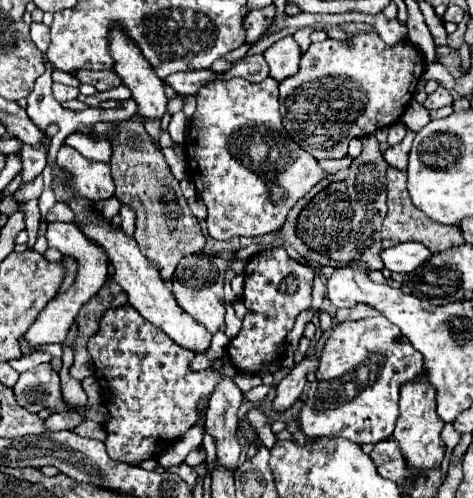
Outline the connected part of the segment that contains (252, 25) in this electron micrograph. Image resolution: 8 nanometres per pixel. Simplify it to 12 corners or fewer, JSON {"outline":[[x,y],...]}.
{"outline":[[275,5],[245,17],[247,43],[271,27]]}

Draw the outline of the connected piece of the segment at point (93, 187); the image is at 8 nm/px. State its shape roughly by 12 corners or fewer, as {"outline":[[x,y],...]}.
{"outline":[[63,145],[57,163],[73,175],[53,181],[57,201],[113,197],[109,163],[85,159]]}

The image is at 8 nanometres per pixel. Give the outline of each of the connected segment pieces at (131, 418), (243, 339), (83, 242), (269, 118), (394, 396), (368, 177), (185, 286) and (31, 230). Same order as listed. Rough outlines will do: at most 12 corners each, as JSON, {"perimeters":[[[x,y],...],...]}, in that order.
{"perimeters":[[[131,305],[89,339],[107,453],[141,463],[221,375]],[[281,247],[247,261],[247,315],[227,349],[269,371],[311,305],[315,273]],[[73,223],[45,237],[77,275],[25,333],[31,353],[63,343],[77,311],[105,285],[109,257]],[[277,85],[197,93],[183,151],[213,239],[279,231],[331,175]],[[383,315],[331,329],[299,423],[391,437],[423,357]],[[375,135],[347,181],[299,215],[297,237],[337,263],[379,259],[387,163]],[[183,257],[173,273],[177,303],[209,333],[225,319],[229,261]],[[38,200],[22,205],[25,213],[28,247],[38,237],[40,210]]]}

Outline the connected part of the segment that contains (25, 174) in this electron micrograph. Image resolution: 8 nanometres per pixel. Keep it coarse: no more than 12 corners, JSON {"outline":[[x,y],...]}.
{"outline":[[23,145],[21,185],[31,183],[47,165],[45,149]]}

